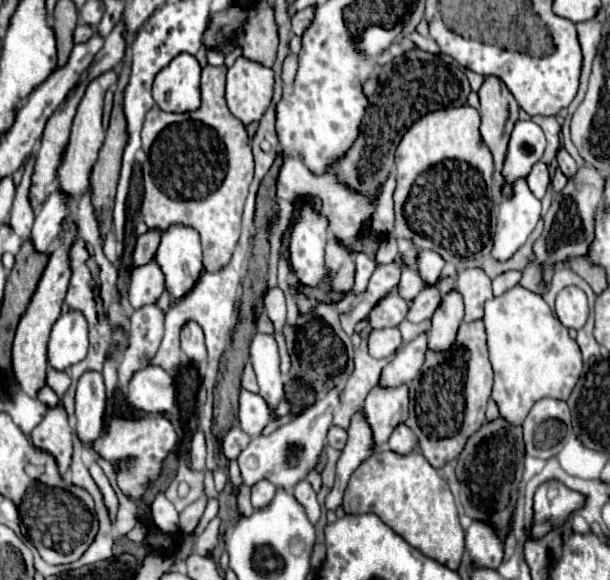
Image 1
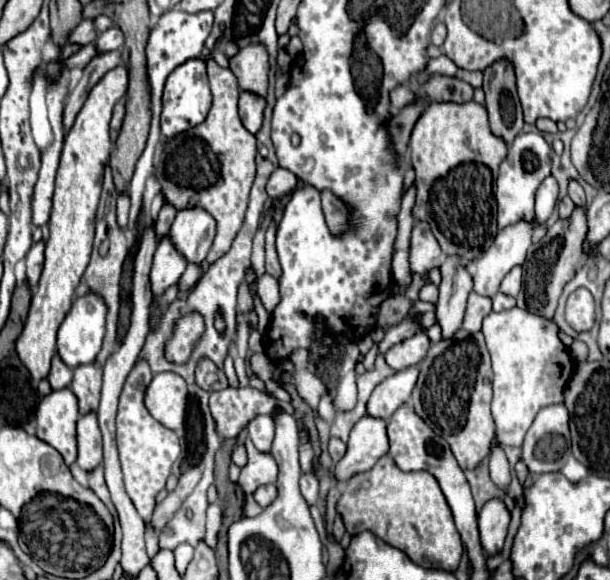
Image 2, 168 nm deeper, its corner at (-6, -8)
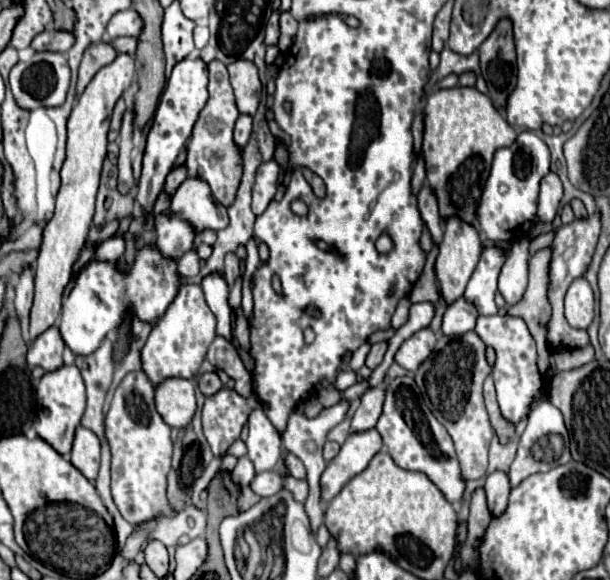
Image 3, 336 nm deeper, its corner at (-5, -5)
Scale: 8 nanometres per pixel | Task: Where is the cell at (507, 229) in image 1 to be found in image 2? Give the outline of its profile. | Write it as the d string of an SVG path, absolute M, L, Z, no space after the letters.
M518 222L496 234L492 246L476 260L474 292L494 296L500 290L502 278L518 264L524 264L526 252L532 246L534 222Z

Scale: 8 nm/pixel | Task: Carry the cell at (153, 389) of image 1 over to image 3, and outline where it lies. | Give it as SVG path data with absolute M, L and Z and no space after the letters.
M169 377L155 385L155 407L169 427L183 429L195 413L195 387L191 379Z

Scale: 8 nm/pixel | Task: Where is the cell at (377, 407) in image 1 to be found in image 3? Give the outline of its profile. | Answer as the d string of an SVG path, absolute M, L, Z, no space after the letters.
M377 429L351 433L341 445L339 455L327 465L321 475L321 501L329 503L351 477L369 465L381 447L383 441Z

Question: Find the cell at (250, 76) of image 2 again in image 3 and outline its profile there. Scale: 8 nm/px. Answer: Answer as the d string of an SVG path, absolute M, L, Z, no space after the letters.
M237 59L229 63L227 69L231 75L231 85L235 87L239 111L247 115L255 115L259 107L259 91L261 91L257 65L247 59Z

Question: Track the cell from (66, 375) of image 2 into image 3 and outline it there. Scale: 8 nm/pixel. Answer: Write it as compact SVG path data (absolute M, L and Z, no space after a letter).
M49 327L39 339L35 339L33 347L29 347L29 365L41 365L45 371L57 371L65 365L63 361L65 343L59 335L59 327Z

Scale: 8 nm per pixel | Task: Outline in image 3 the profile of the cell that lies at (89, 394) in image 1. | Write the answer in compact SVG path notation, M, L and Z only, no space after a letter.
M79 425L75 431L75 441L73 441L73 449L71 449L71 463L89 479L95 481L97 471L99 471L99 451L101 451L101 443L99 437Z

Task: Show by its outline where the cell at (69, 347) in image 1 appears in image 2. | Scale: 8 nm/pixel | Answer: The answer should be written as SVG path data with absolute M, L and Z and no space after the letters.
M86 292L84 296L76 298L70 312L66 314L64 322L58 328L58 342L60 342L60 358L64 360L66 366L76 368L80 364L88 364L94 362L96 354L100 352L102 346L102 338L106 332L106 302L104 298L100 298L100 294L94 292Z

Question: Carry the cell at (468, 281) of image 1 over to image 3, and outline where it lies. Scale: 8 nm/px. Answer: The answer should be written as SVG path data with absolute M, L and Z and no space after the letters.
M457 299L453 305L447 307L443 315L443 327L441 331L445 335L463 335L471 329L475 329L475 321L479 317L479 311L473 303L465 299Z

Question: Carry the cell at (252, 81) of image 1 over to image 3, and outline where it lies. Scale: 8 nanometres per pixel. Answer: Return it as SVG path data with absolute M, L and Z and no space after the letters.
M239 115L237 123L235 123L235 143L239 143L241 147L245 147L247 139L251 135L251 125L253 125L251 115Z

